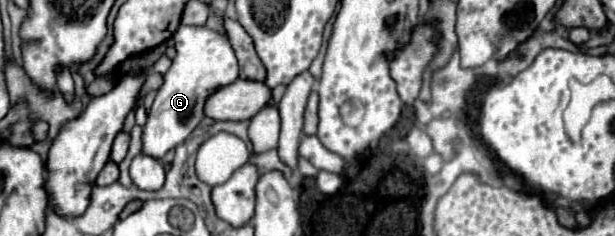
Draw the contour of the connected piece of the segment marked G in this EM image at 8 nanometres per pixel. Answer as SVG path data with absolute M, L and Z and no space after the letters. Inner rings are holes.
M180 25L178 31L174 33L174 47L178 53L172 61L172 67L164 75L164 85L158 89L154 105L148 113L148 127L144 125L142 131L142 153L156 159L162 159L170 149L186 141L186 137L194 131L194 127L204 119L204 103L200 103L200 79L208 91L238 79L236 55L226 35L220 35L206 27ZM200 37L208 37L202 57L200 57Z

